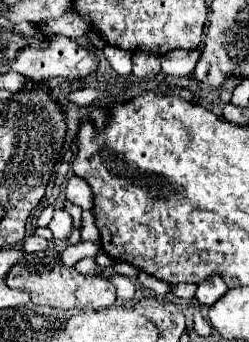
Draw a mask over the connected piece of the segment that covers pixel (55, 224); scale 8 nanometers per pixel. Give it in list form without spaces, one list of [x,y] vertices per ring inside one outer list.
[[[56,209],[48,227],[55,239],[66,240],[72,232],[72,216],[64,209]]]

